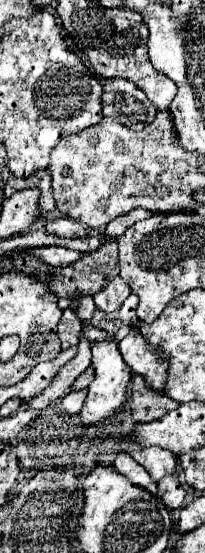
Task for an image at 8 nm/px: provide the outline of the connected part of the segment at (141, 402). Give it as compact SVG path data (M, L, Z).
M133 374L131 384L131 412L135 422L153 422L161 420L167 412L179 406L177 400L153 390L147 386L141 374Z

